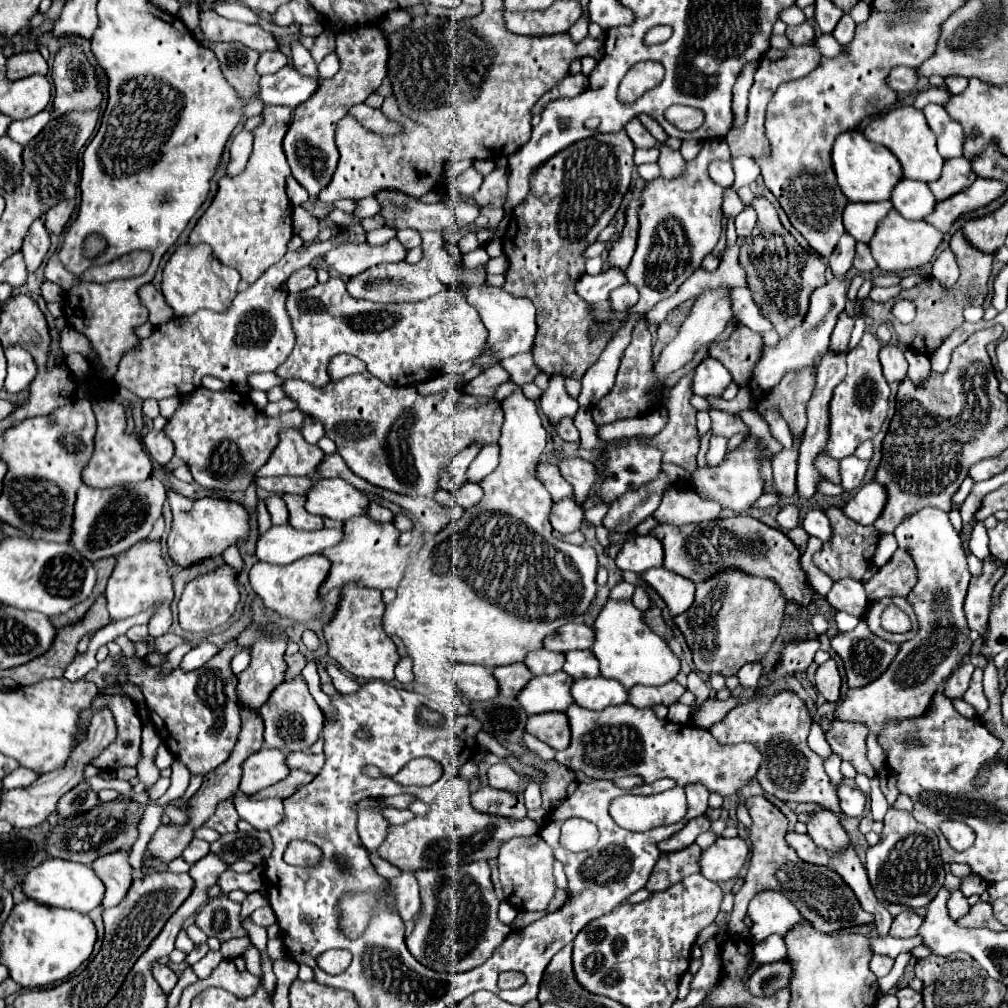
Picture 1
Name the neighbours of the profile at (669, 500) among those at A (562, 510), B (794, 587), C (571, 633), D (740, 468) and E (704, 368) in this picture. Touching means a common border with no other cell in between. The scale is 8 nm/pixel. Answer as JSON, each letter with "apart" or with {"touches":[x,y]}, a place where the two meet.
{"A":"apart","B":{"touches":[688,523]},"C":"apart","D":{"touches":[703,496]},"E":"apart"}

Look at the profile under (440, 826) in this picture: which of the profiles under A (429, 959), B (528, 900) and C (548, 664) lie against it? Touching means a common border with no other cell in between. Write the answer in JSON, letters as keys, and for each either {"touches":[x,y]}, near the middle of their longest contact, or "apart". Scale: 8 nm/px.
{"A":{"touches":[449,865]},"B":{"touches":[514,837]},"C":"apart"}

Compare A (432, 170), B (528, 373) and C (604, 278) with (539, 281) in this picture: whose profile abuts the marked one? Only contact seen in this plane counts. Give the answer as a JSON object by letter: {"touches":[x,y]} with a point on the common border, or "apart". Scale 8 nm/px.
{"A":"apart","B":{"touches":[533,362]},"C":{"touches":[575,290]}}

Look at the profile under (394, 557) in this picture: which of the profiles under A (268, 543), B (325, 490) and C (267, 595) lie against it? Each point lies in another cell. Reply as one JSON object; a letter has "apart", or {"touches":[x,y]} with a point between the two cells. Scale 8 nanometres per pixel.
{"A":{"touches":[336,543]},"B":{"touches":[355,515]},"C":{"touches":[327,574]}}

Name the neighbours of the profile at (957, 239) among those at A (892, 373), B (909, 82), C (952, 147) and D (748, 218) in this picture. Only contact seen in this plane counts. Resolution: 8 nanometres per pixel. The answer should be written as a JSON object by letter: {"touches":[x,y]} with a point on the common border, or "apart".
{"A":{"touches":[900,344]},"B":"apart","C":"apart","D":"apart"}

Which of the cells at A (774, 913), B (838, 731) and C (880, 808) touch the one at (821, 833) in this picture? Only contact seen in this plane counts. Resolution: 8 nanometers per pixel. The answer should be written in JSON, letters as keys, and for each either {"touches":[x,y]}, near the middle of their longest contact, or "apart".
{"A":"apart","B":"apart","C":"apart"}

